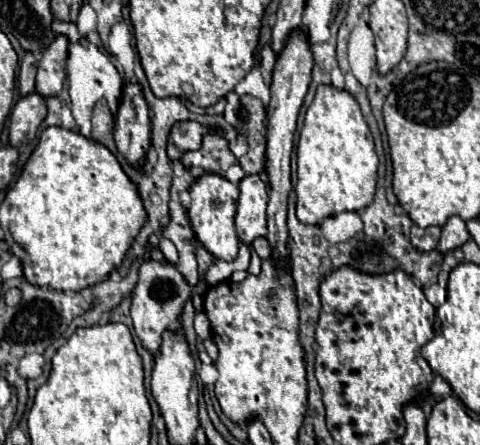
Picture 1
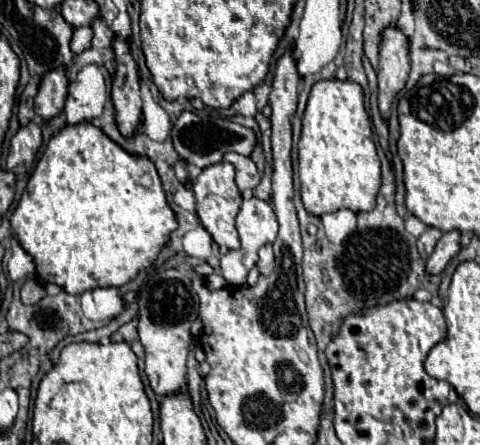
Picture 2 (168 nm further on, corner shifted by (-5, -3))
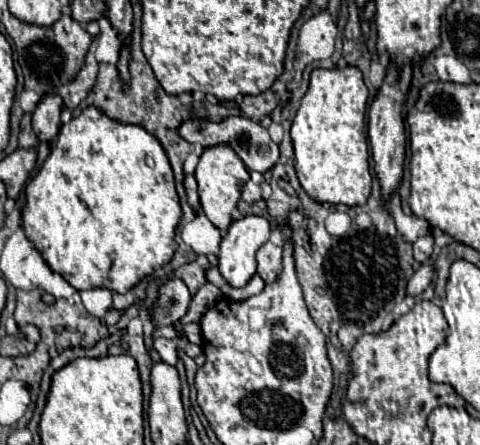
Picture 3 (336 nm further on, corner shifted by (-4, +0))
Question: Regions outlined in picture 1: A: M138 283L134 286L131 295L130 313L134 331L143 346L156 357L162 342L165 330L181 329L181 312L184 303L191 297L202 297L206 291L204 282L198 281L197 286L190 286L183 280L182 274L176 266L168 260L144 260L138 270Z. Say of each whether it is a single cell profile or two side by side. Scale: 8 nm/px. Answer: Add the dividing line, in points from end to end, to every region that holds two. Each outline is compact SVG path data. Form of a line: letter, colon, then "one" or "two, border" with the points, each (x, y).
A: one

